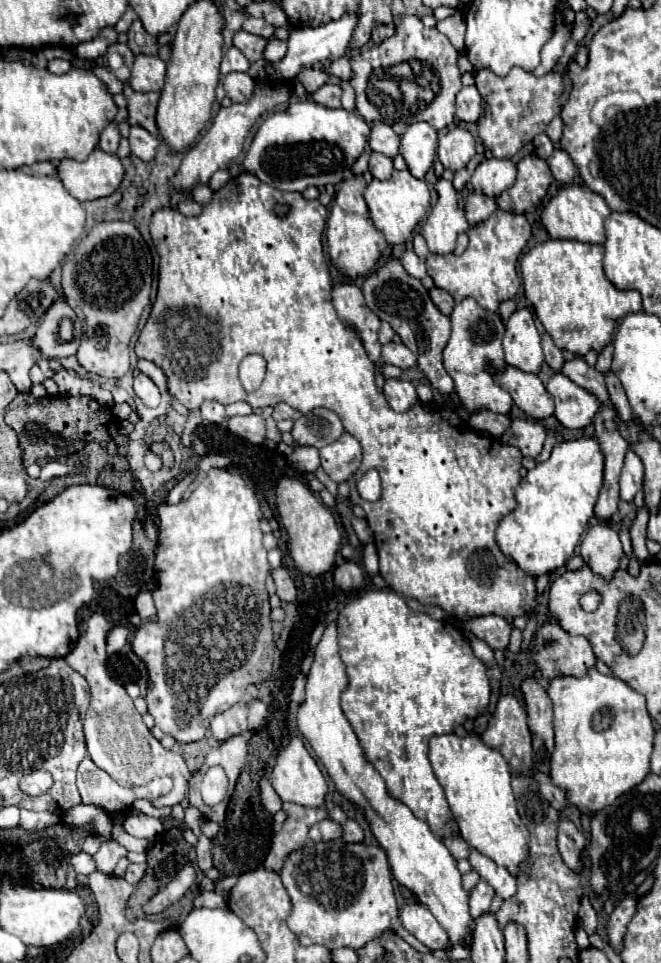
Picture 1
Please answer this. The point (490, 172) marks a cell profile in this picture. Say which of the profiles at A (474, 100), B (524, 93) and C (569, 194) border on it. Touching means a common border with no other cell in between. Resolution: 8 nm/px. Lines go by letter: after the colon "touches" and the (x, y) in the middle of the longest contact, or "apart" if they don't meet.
A: apart
B: touches (499, 158)
C: apart

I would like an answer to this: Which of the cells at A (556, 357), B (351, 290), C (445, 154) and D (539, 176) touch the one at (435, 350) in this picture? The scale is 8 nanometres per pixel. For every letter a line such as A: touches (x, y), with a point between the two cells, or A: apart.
A: apart
B: touches (367, 304)
C: apart
D: apart

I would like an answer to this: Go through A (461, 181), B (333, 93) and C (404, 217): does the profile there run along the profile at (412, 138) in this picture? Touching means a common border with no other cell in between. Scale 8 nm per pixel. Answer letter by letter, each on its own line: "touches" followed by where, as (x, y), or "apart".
A: apart
B: apart
C: touches (413, 174)

